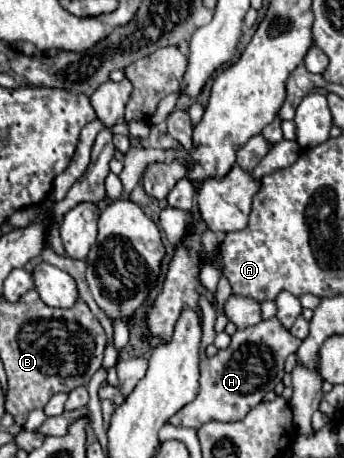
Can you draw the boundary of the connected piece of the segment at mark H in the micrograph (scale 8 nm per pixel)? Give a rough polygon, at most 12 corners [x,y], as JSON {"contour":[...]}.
{"contour":[[268,319],[200,363],[172,425],[242,421],[302,341]]}

